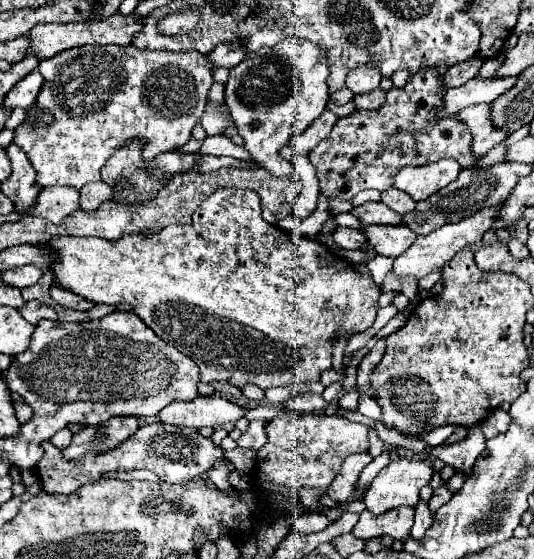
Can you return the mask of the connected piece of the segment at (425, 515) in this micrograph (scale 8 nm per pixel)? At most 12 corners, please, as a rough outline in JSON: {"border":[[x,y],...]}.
{"border":[[427,501],[415,505],[415,523],[411,527],[413,539],[423,539],[431,527],[433,513]]}

